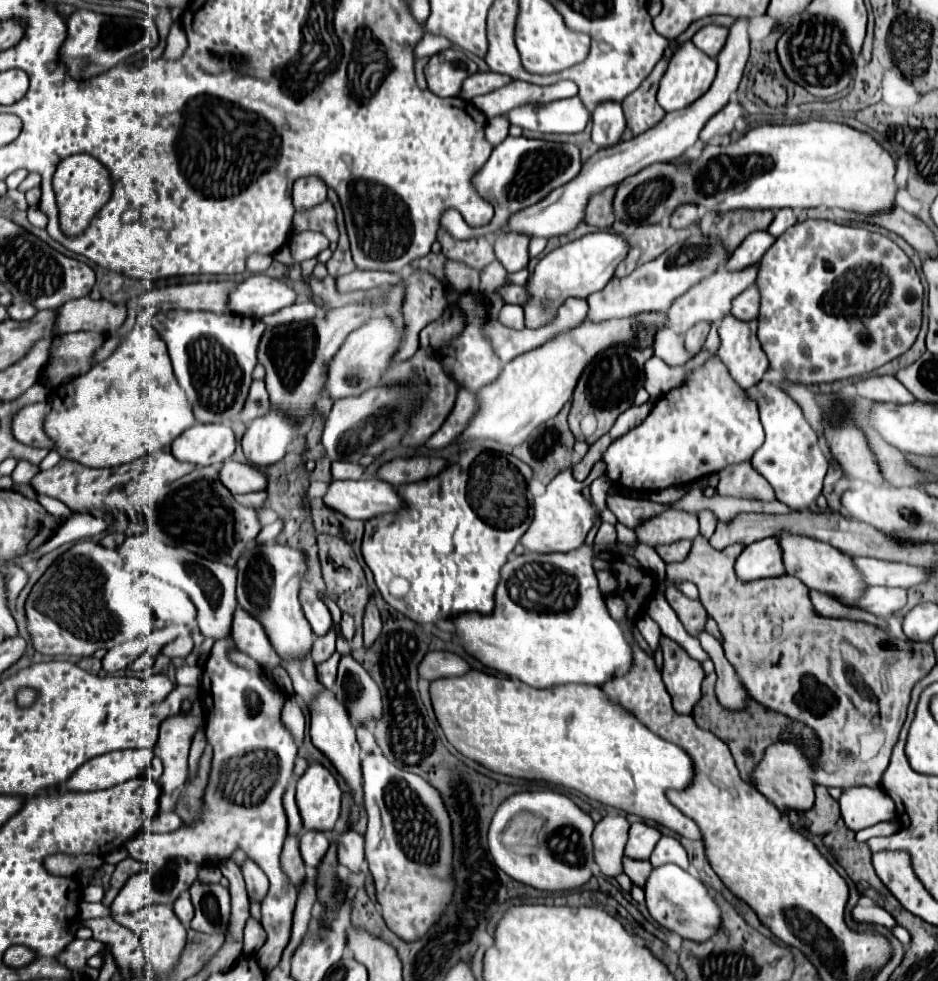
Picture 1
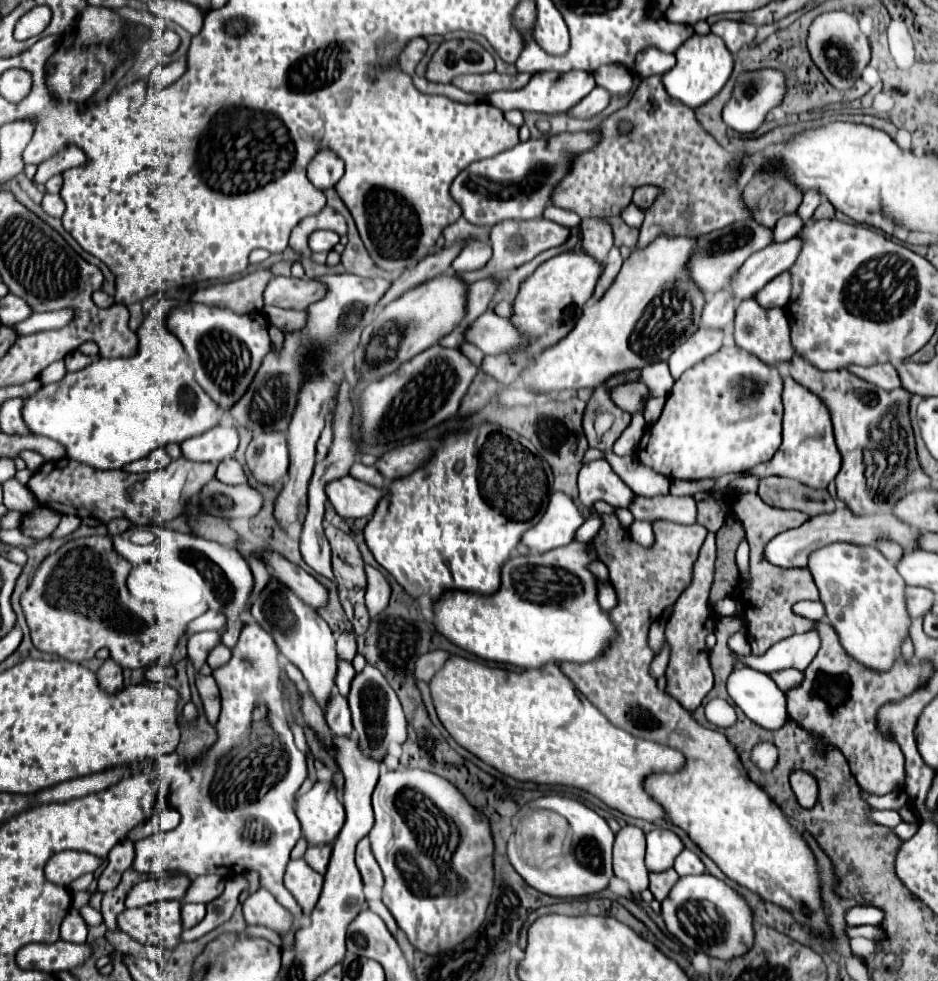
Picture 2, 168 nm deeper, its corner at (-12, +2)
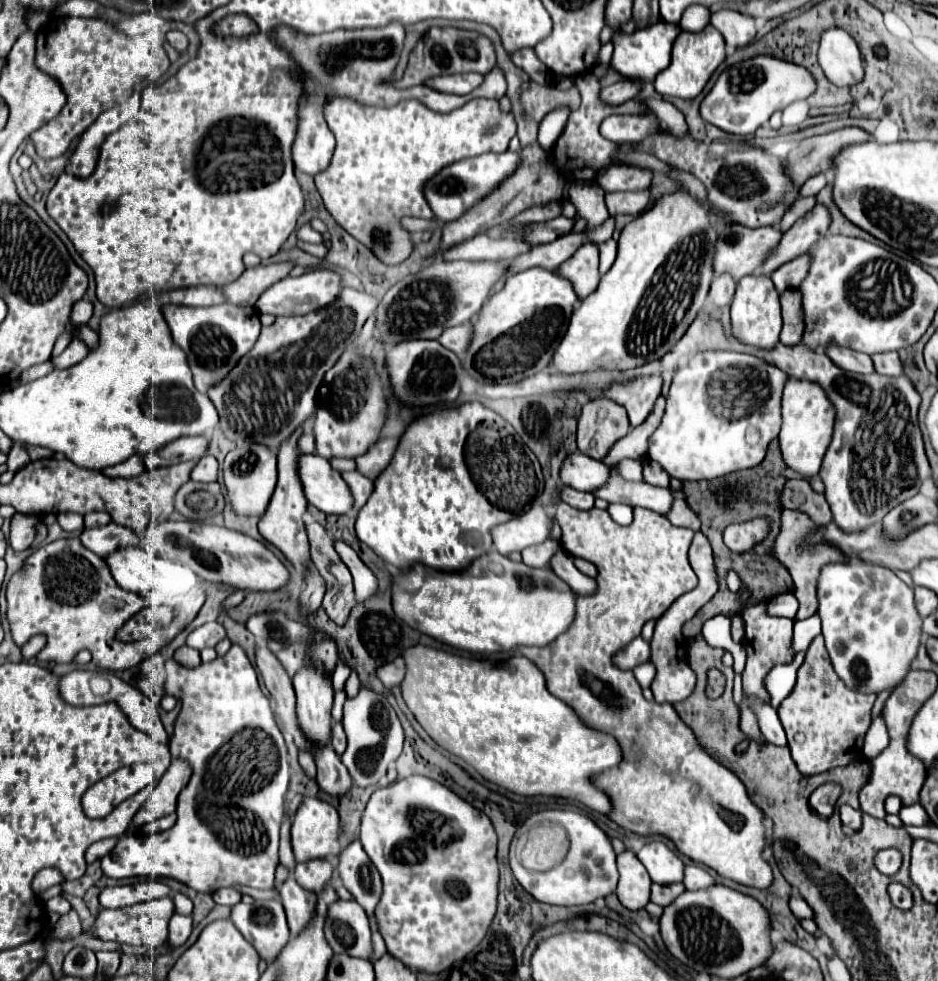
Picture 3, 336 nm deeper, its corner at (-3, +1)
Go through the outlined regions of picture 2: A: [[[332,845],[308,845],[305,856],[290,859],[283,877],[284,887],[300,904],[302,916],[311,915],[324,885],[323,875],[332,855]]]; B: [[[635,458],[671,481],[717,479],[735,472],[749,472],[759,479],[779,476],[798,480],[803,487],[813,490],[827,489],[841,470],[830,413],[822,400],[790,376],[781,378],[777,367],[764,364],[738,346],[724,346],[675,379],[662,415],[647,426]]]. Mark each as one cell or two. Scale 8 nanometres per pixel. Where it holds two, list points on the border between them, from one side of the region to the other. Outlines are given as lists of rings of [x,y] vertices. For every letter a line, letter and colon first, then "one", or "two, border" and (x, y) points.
A: two, border (303, 857), (312, 868), (323, 874)
B: two, border (782, 378), (782, 423), (779, 445), (770, 459), (757, 463), (749, 471)

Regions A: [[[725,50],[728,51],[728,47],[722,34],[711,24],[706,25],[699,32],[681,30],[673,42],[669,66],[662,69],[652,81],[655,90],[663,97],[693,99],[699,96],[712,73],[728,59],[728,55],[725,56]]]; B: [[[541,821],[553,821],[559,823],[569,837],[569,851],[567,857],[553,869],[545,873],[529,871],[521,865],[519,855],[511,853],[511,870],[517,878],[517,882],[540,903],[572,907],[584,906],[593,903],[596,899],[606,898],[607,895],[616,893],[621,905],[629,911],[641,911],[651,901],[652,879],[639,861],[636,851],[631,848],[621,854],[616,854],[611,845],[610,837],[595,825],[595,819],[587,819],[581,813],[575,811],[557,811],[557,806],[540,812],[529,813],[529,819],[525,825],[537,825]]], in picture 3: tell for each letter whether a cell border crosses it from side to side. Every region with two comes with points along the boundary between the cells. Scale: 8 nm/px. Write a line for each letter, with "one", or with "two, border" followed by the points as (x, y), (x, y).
A: one
B: two, border (617, 855), (615, 858), (617, 884), (614, 891)

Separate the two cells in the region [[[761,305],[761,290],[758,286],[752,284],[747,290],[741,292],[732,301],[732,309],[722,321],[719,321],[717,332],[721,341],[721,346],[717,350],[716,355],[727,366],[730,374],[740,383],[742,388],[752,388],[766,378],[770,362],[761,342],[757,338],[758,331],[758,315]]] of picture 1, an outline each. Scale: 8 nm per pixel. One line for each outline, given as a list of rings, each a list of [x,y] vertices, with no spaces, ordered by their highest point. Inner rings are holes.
[[[752,284],[747,290],[734,298],[730,313],[733,313],[735,318],[744,321],[755,320],[758,319],[760,305],[761,290],[758,286]]]
[[[733,313],[727,314],[722,321],[719,321],[717,332],[721,341],[721,346],[717,350],[716,355],[727,366],[730,374],[735,378],[736,382],[740,383],[742,388],[752,388],[766,378],[770,362],[763,348],[761,342],[757,338],[758,321],[749,320],[744,321],[735,318]]]

